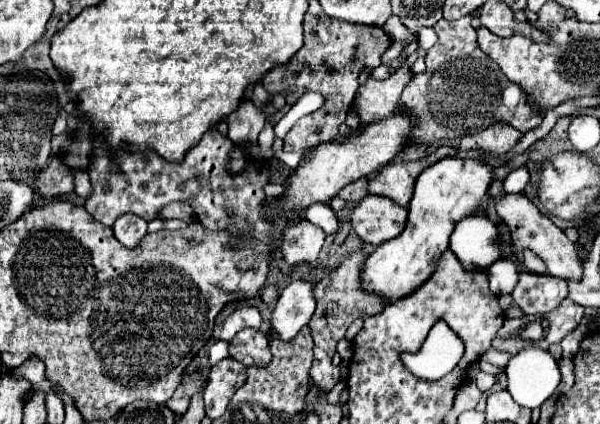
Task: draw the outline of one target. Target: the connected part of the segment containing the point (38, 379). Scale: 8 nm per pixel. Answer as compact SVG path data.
M32 356L22 366L18 366L18 372L16 374L18 376L26 376L34 384L34 388L42 388L44 392L48 392L50 390L50 384L48 384L44 372L46 372L44 362L38 360L38 356Z

